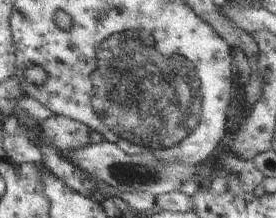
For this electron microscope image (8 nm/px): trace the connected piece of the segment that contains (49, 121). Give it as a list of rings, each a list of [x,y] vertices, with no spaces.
[[[52,115],[42,120],[42,131],[48,135],[52,144],[62,153],[74,153],[74,149],[82,149],[86,145],[94,145],[88,134],[88,125],[72,118]]]

